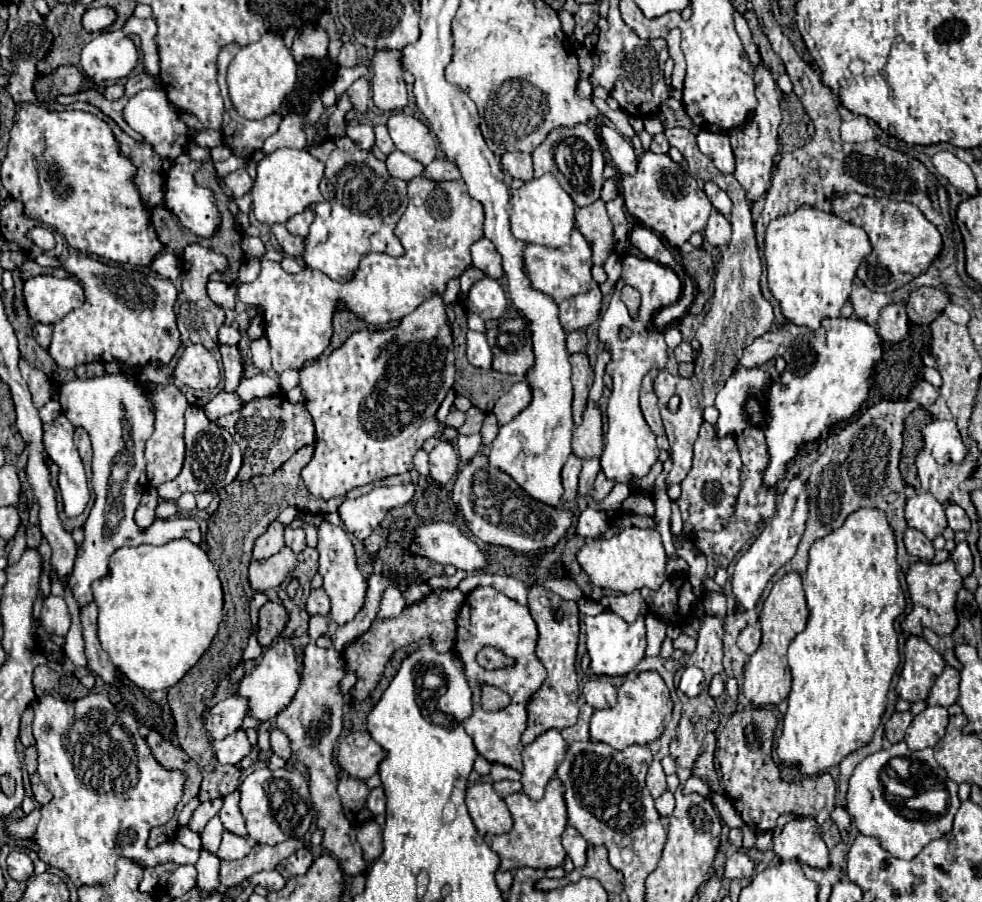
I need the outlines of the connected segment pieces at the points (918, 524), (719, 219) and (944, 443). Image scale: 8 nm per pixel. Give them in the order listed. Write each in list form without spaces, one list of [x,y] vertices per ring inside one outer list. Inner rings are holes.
[[[922,493],[908,499],[904,513],[908,527],[922,531],[928,539],[934,539],[946,529],[944,507],[930,493]]]
[[[712,211],[704,229],[704,239],[714,247],[722,247],[728,243],[728,237],[730,237],[730,221],[722,213]]]
[[[934,419],[922,429],[922,435],[924,435],[924,447],[932,451],[938,463],[964,459],[966,447],[962,445],[962,439],[954,421]]]

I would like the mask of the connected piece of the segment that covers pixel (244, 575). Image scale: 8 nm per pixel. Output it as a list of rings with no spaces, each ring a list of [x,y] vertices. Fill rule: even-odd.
[[[306,445],[300,451],[296,451],[272,477],[252,477],[250,481],[232,481],[230,485],[220,489],[220,507],[216,513],[212,513],[208,521],[208,535],[220,535],[216,543],[208,545],[208,557],[214,561],[214,549],[218,553],[216,565],[218,565],[218,575],[224,593],[224,616],[220,623],[220,631],[214,637],[210,649],[200,657],[200,661],[178,681],[168,689],[168,705],[172,709],[174,721],[176,721],[176,737],[180,747],[198,763],[202,771],[202,789],[200,789],[198,799],[200,801],[210,801],[216,797],[224,797],[232,793],[240,785],[240,769],[236,765],[222,765],[216,759],[216,753],[212,749],[212,739],[204,727],[204,715],[208,709],[208,701],[214,697],[214,691],[218,689],[220,681],[224,681],[234,667],[242,659],[242,651],[248,645],[248,637],[252,633],[252,621],[248,615],[248,603],[254,595],[254,591],[248,585],[248,563],[252,559],[252,547],[254,541],[268,529],[268,525],[274,521],[281,510],[291,506],[298,511],[318,513],[334,513],[338,511],[340,503],[362,495],[366,491],[356,489],[344,497],[338,499],[316,499],[310,491],[304,487],[304,481],[300,477],[300,471],[312,461],[314,455],[314,445]]]

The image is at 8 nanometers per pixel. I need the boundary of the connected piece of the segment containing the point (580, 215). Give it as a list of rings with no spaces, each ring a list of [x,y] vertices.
[[[598,199],[586,207],[576,207],[576,229],[590,241],[594,265],[604,265],[614,247],[612,221],[606,213],[606,203]]]

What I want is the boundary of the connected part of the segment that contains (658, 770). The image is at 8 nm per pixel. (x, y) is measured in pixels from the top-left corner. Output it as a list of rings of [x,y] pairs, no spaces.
[[[658,759],[652,761],[650,769],[648,769],[648,775],[646,775],[646,785],[648,785],[648,791],[652,793],[652,797],[660,797],[664,791],[666,791],[666,775],[662,771],[662,765]]]

